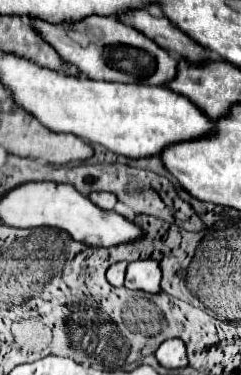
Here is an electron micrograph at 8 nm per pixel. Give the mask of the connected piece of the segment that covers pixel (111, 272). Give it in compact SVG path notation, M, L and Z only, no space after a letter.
M115 262L107 268L107 280L113 284L113 286L123 286L123 278L125 278L125 268L127 268L127 262Z

